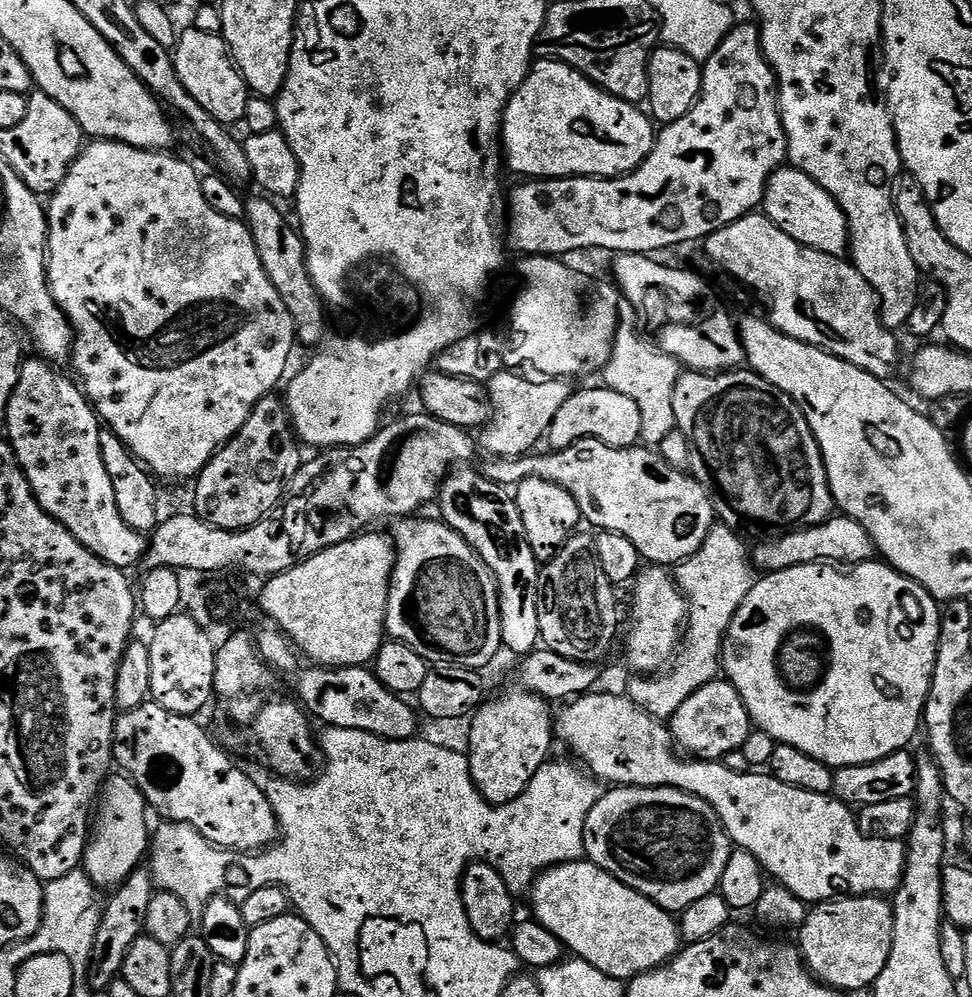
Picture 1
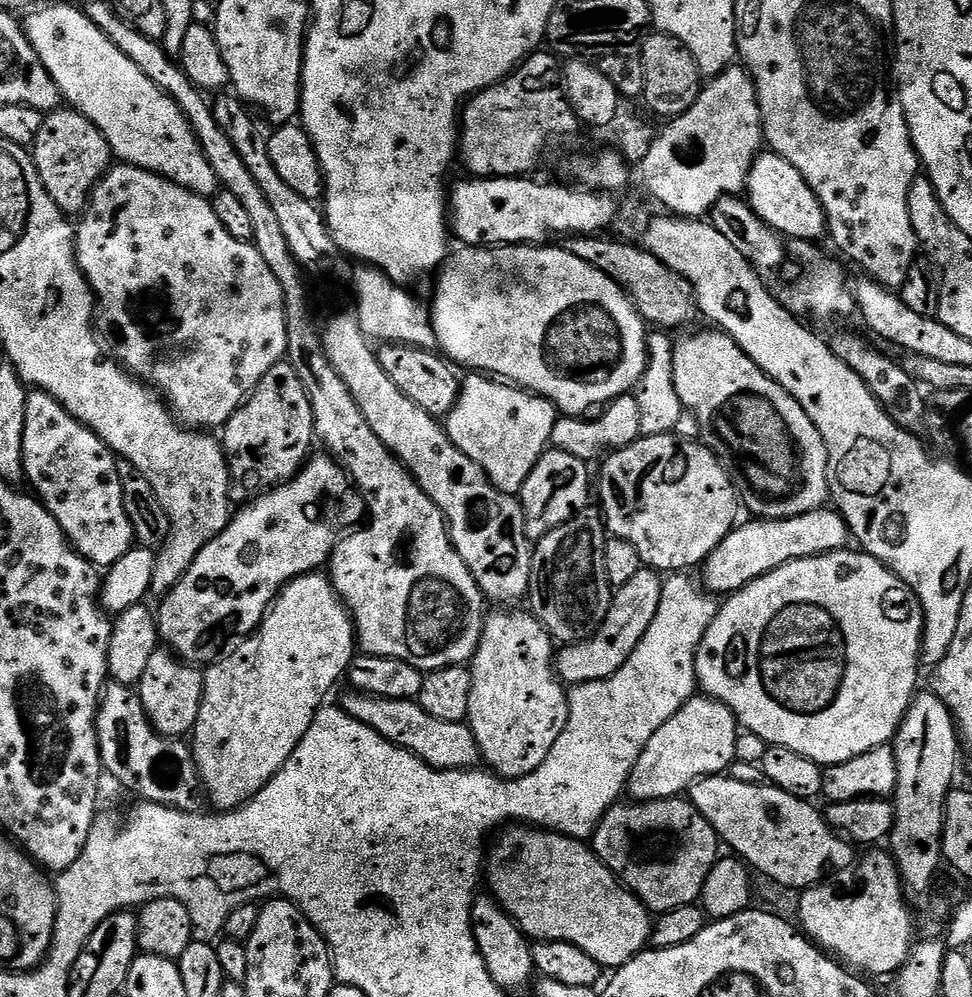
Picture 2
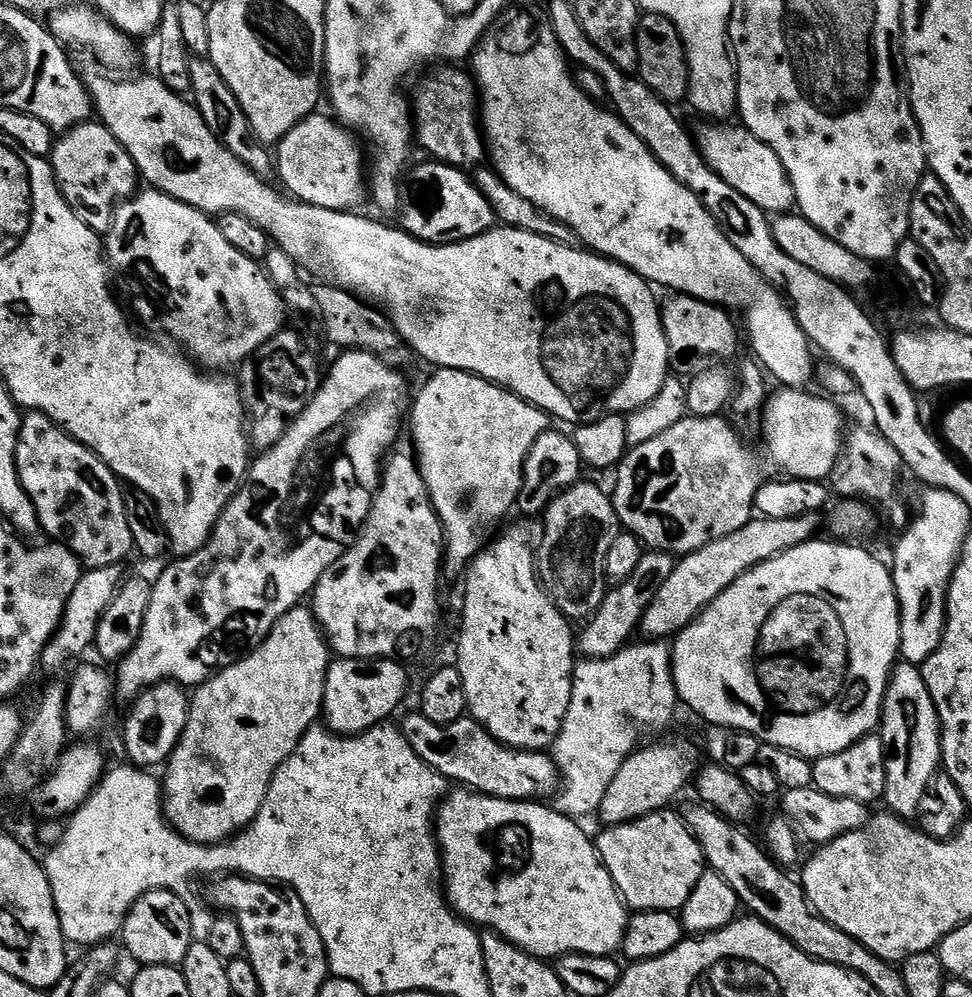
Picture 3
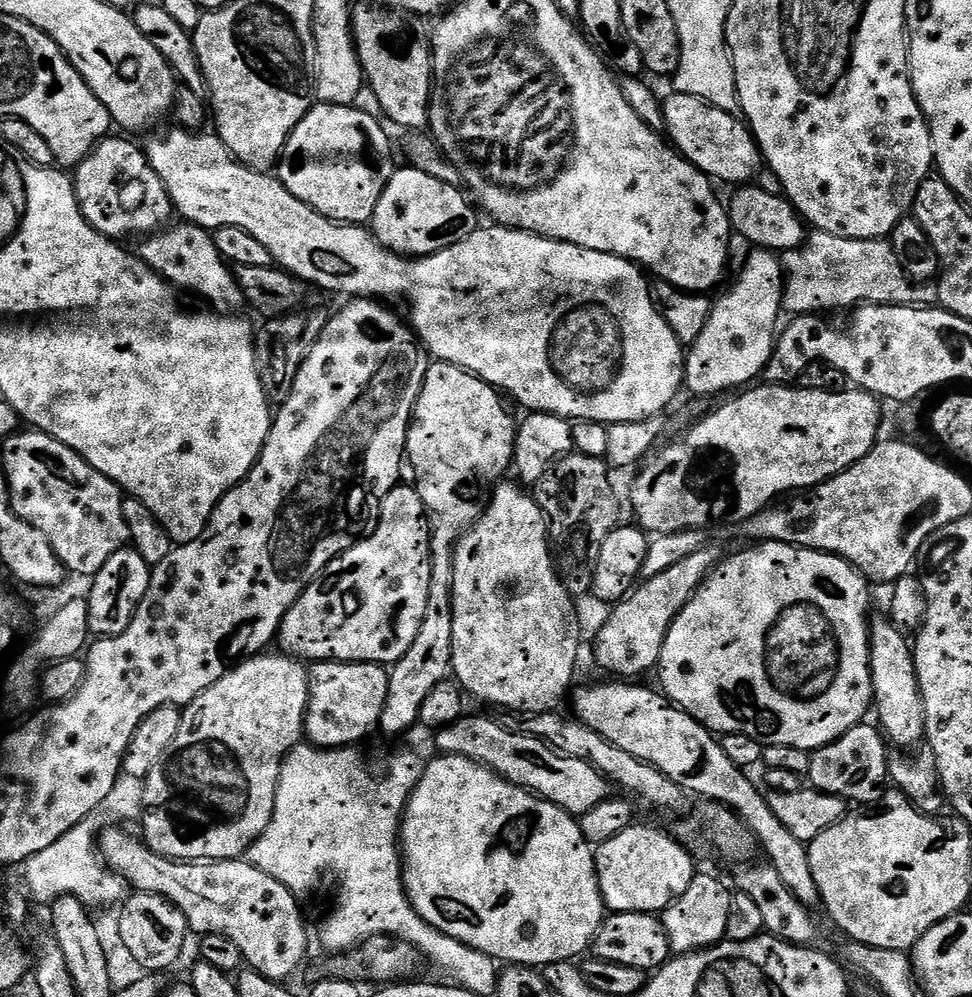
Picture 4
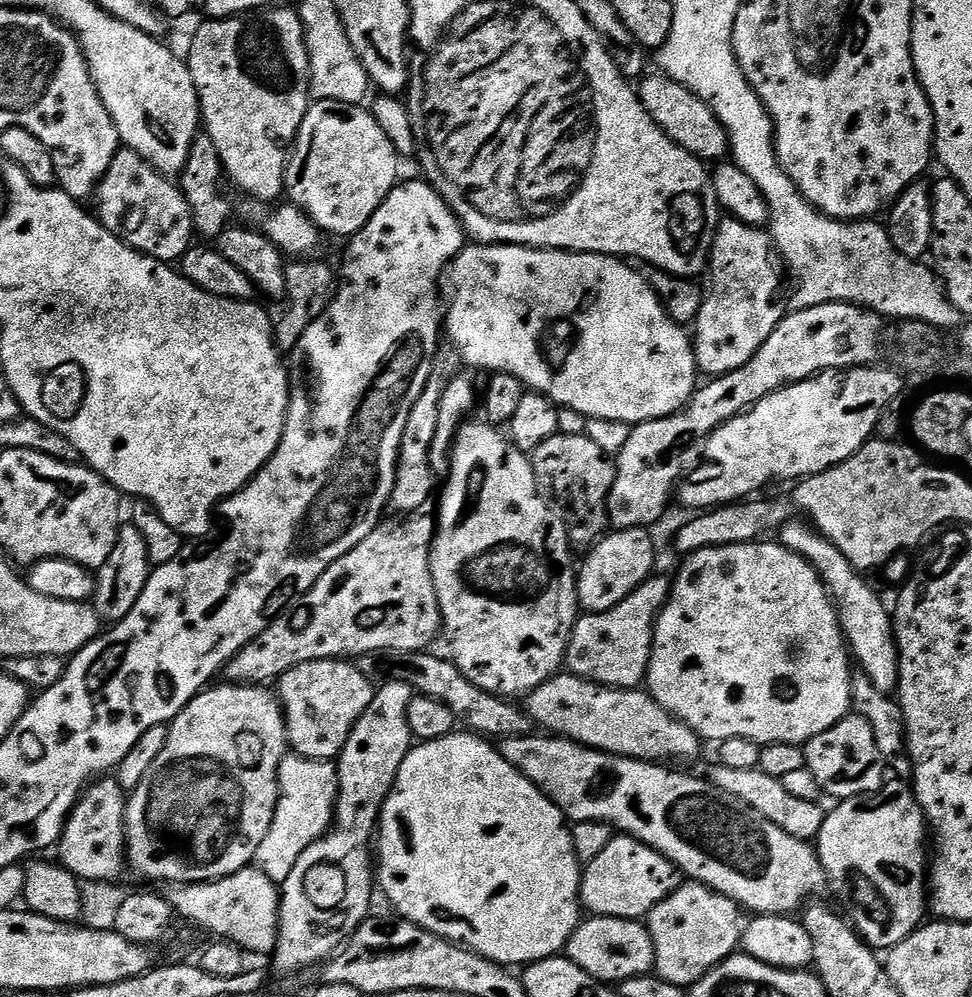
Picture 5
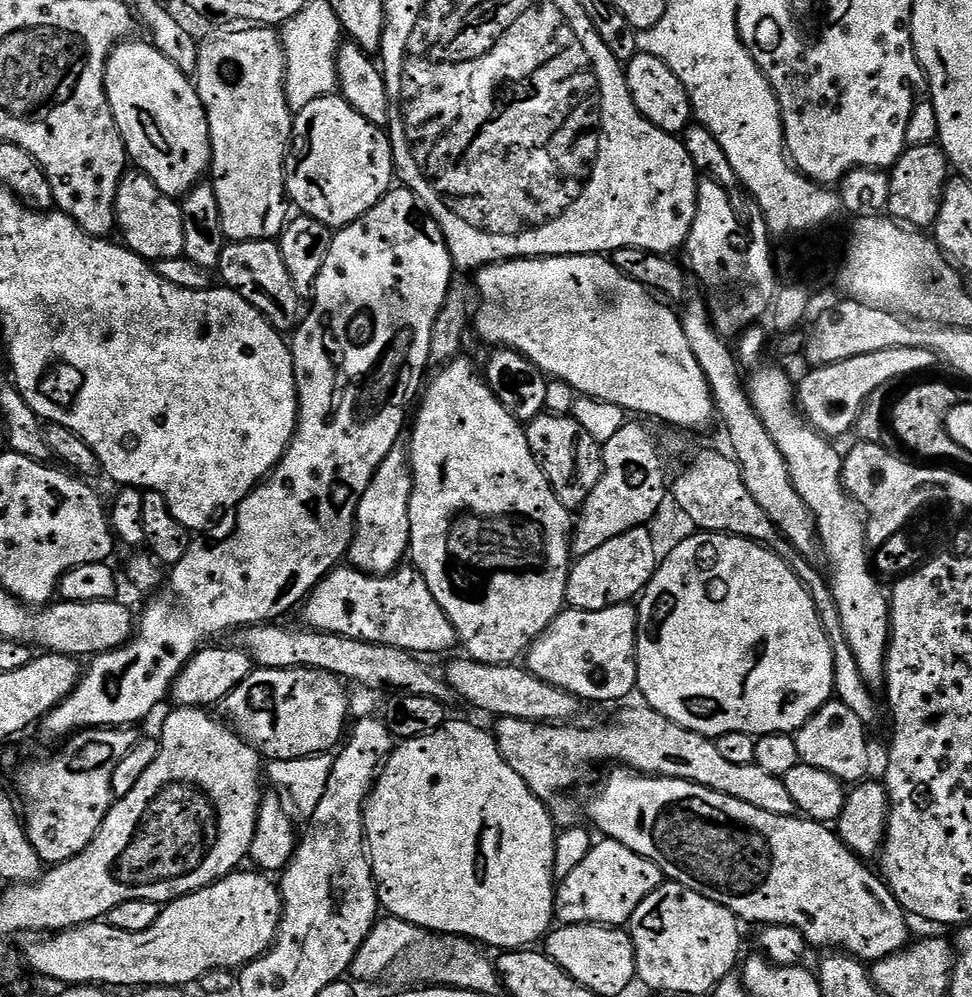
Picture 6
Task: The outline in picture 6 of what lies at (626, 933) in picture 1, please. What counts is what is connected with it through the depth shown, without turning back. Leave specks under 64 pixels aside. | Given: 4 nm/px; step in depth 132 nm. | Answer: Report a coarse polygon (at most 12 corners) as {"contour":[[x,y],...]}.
{"contour":[[496,737],[405,740],[364,805],[387,915],[495,950],[556,920],[558,825]]}

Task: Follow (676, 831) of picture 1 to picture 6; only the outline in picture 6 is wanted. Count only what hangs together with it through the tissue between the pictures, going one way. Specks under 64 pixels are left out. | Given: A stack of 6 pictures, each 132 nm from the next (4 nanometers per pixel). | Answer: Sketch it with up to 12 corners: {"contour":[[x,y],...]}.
{"contour":[[617,840],[556,890],[560,924],[627,925],[665,883]]}

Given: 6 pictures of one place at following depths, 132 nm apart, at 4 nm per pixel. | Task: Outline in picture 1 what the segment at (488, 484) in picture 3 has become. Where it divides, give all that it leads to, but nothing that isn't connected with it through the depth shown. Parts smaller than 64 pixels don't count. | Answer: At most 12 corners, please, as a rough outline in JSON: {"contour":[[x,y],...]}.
{"contour":[[505,370],[486,384],[492,458],[529,455],[574,391]]}

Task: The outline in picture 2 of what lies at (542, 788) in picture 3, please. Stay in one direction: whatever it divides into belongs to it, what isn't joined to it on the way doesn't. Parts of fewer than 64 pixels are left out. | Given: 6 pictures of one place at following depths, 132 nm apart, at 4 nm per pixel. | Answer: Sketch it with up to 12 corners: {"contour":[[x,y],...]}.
{"contour":[[348,690],[350,718],[432,768],[472,770],[467,723],[442,722],[416,700]]}

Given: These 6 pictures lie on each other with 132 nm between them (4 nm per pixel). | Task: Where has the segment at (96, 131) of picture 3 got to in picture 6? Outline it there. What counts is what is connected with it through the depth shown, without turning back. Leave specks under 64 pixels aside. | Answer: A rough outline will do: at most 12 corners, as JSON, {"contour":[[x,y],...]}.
{"contour":[[125,171],[116,227],[146,261],[184,255],[181,205]]}

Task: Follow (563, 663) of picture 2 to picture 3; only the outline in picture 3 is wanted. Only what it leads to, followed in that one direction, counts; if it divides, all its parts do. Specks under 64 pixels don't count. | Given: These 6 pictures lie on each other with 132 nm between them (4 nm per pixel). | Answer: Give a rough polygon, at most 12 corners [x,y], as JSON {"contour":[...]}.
{"contour":[[645,551],[579,633],[579,655],[605,660],[637,635],[674,574],[671,552]]}

